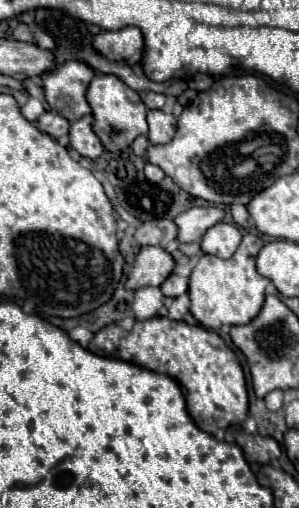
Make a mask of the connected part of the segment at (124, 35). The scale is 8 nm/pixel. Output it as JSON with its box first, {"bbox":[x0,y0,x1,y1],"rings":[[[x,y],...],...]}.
{"bbox":[94,27,144,65],"rings":[[[124,27],[120,31],[102,31],[94,37],[94,47],[110,61],[126,61],[128,65],[142,63],[144,39],[138,27]]]}

